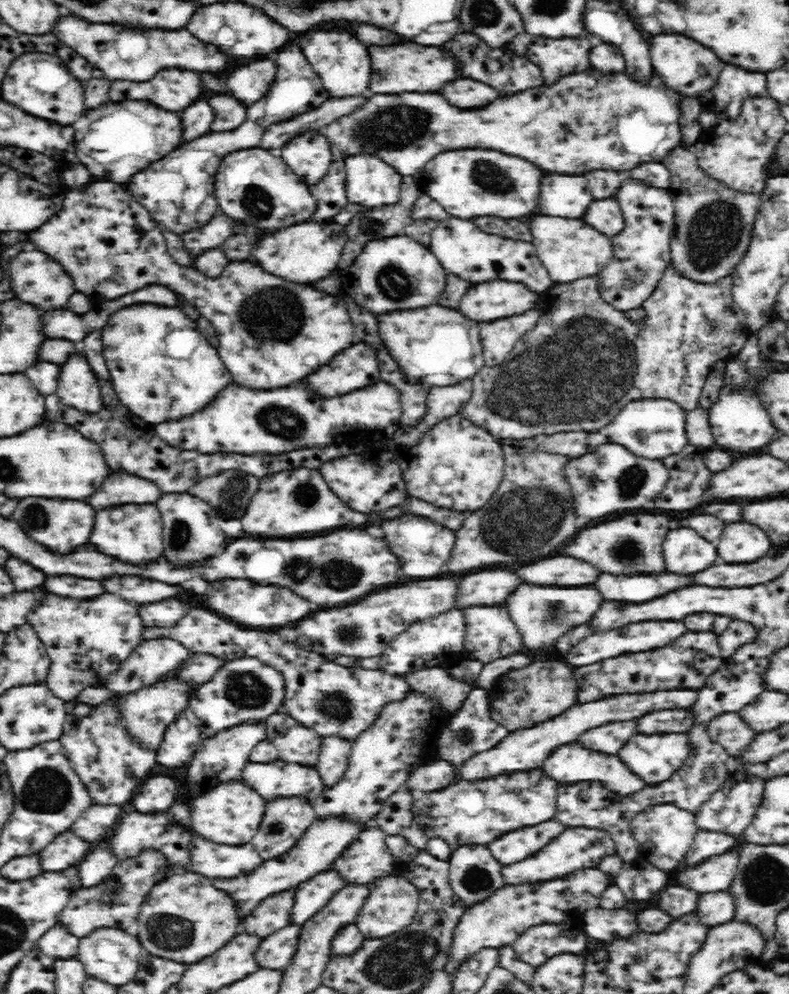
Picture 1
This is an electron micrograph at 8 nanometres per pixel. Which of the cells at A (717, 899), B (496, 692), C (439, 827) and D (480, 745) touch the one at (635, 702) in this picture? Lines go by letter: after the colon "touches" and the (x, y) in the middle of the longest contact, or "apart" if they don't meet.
A: apart
B: touches (545, 721)
C: touches (499, 774)
D: touches (485, 750)

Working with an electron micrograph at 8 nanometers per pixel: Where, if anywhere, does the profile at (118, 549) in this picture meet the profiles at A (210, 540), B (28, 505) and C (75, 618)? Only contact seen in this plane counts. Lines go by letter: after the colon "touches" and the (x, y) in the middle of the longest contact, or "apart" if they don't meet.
A: touches (162, 529)
B: touches (93, 527)
C: apart

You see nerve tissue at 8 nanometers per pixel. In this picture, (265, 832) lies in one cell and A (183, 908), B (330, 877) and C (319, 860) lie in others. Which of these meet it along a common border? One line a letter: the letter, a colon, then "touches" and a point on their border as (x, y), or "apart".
A: apart
B: apart
C: touches (295, 842)

